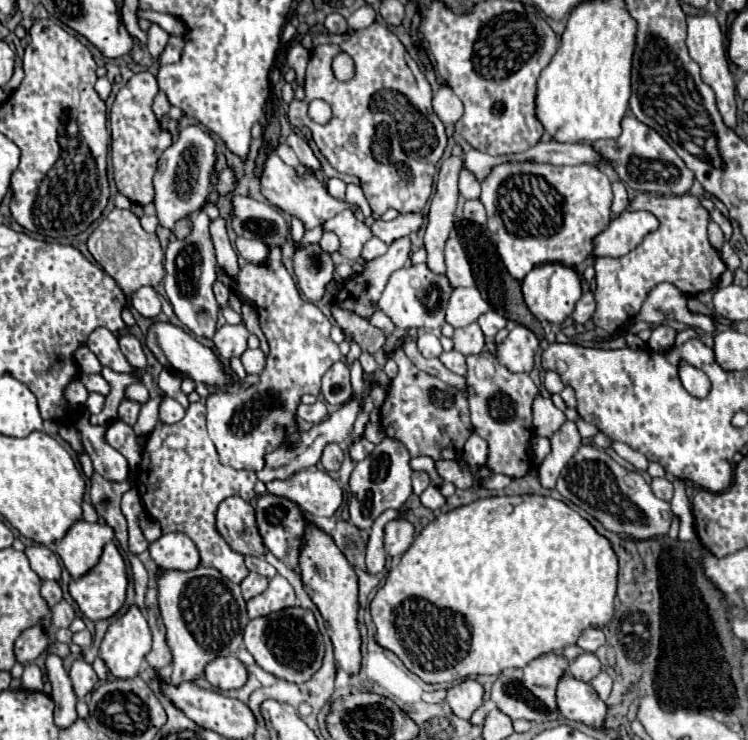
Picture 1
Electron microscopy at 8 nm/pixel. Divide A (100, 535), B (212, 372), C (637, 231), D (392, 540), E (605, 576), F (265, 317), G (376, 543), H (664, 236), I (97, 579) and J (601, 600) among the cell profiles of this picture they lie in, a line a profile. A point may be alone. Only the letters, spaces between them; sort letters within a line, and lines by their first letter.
A
B
C
D
E J
F
G
H
I

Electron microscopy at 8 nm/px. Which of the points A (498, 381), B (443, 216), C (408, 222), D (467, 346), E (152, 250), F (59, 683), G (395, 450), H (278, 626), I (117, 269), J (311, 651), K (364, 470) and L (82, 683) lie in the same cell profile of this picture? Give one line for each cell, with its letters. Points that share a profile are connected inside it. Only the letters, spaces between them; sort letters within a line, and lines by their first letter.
A
B
C
D
E I
F
G K
H J
L

